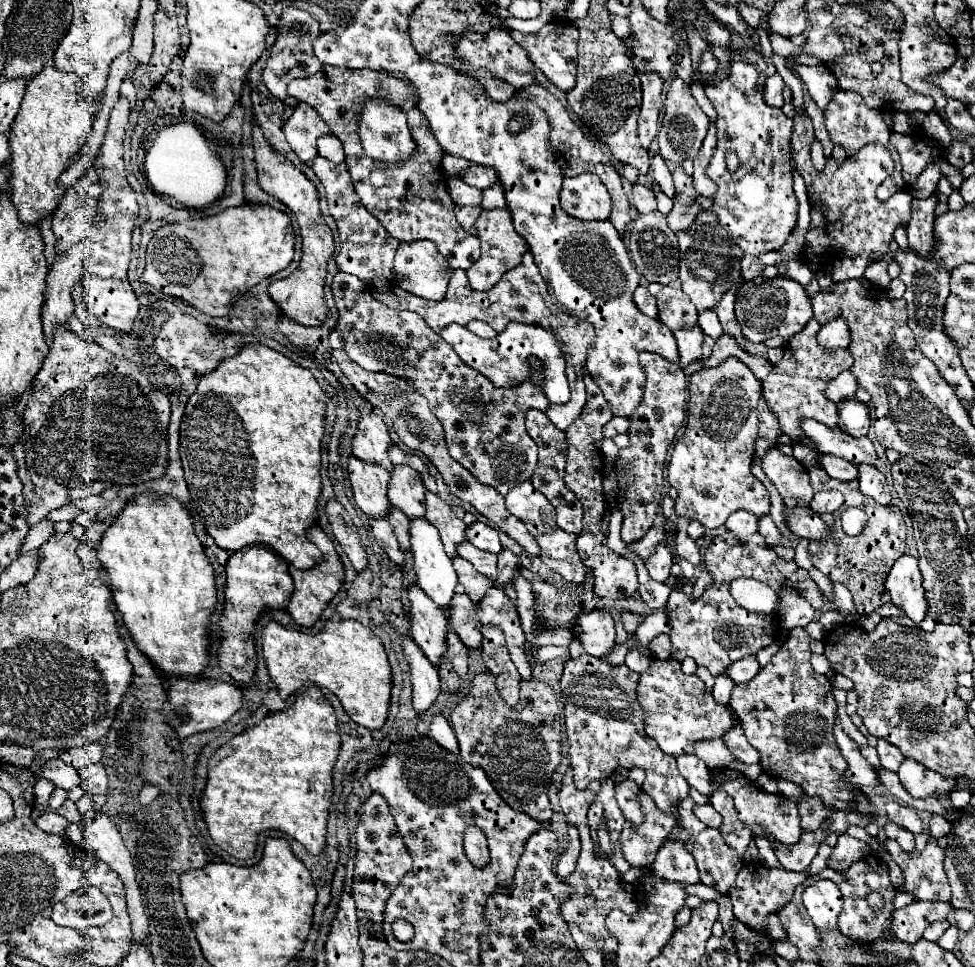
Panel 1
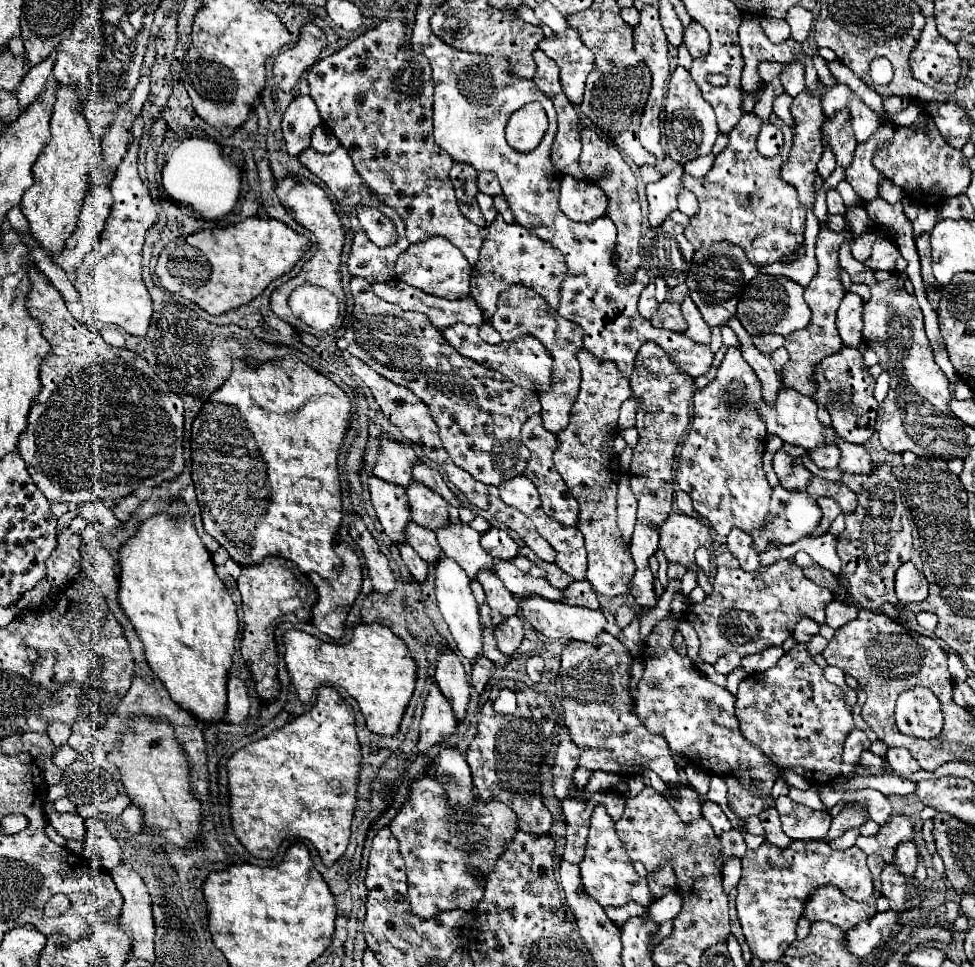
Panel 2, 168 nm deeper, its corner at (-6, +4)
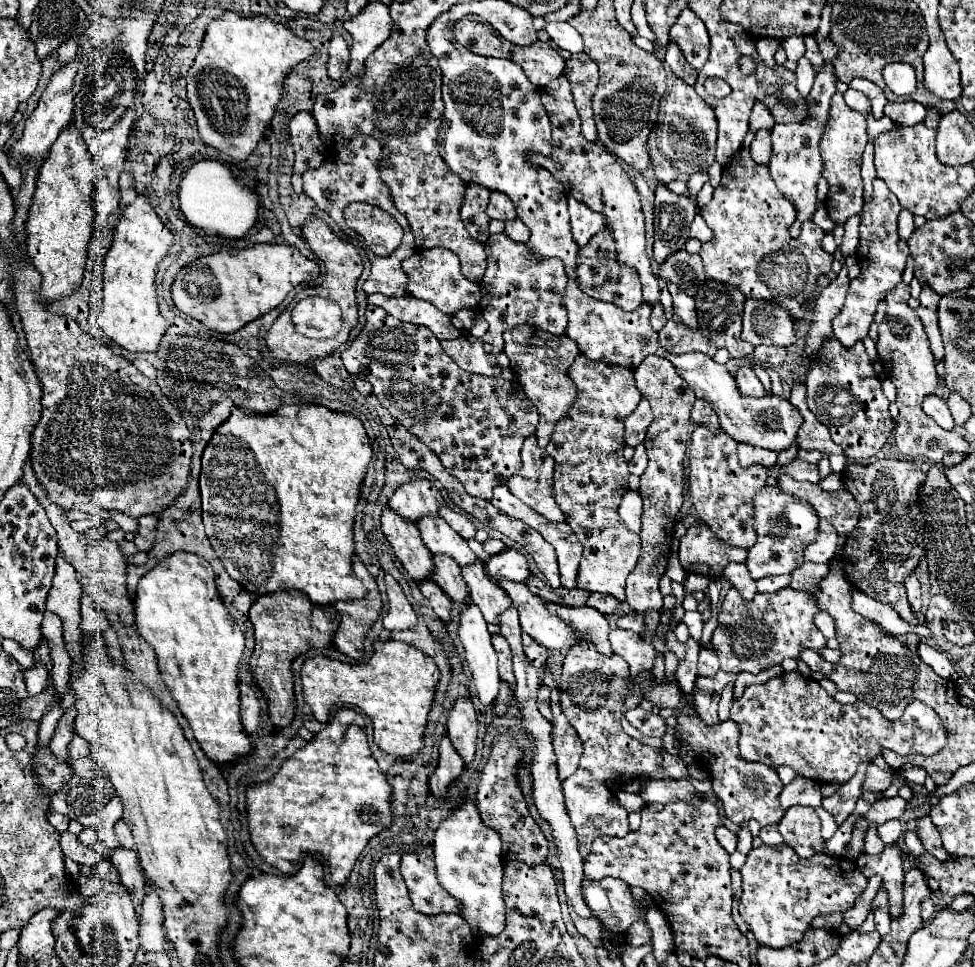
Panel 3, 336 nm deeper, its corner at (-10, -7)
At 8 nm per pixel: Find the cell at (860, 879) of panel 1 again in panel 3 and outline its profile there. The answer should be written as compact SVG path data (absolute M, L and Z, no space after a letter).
M878 876L868 878L868 886L866 886L866 890L858 896L856 904L854 904L850 910L844 912L844 922L846 922L852 930L854 930L856 926L860 926L860 924L866 920L866 916L868 916L868 912L870 912L870 906L872 906L872 898L876 896L878 888L880 888L880 880L878 880Z

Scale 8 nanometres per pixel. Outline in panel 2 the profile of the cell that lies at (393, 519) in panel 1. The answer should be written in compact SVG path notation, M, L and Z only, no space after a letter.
M410 521L406 525L406 543L428 563L436 561L442 555L442 549L436 541L436 533L414 521Z

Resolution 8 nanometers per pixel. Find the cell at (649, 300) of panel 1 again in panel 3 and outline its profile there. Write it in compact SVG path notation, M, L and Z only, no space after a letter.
M658 302L658 304L654 304L654 308L652 308L650 324L652 324L652 328L654 328L654 330L662 330L662 328L664 328L664 324L666 324L664 308L662 308L662 304L660 304L660 302Z

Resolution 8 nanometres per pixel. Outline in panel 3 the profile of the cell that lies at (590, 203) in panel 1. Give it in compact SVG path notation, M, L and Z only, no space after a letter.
M568 198L568 208L570 208L572 238L582 248L590 242L590 238L594 234L598 234L604 228L604 220L602 220L602 216L590 212L590 208L586 208L586 204L582 204L574 198Z

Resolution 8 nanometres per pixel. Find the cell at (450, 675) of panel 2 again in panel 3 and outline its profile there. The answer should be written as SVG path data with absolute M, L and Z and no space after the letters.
M468 698L456 700L454 708L448 716L448 738L456 752L462 756L464 766L468 768L474 760L476 752L476 740L478 740L478 724L476 724L476 712L472 708L472 702Z

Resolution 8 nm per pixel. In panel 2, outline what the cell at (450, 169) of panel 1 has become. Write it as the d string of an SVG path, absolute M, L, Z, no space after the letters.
M454 161L452 169L450 169L449 177L456 189L456 197L458 197L458 205L462 209L462 213L474 221L476 225L480 225L480 231L488 227L478 203L476 203L476 193L478 193L477 180L478 174L472 165L468 163L460 163Z

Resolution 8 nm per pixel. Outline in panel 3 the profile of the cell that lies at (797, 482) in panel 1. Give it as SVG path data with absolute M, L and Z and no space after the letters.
M786 476L778 478L778 488L782 488L782 492L786 492L790 496L796 496L796 498L808 502L818 512L818 518L828 520L840 536L850 534L858 524L860 504L844 488L838 492L826 492L818 484L798 482L798 480L790 480Z

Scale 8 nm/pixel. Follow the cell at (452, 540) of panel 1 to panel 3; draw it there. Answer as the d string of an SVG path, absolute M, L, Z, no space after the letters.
M480 560L470 564L470 568L462 568L462 572L470 586L470 598L480 608L484 620L488 624L500 624L500 614L512 606L506 592L502 592L502 588L498 588L498 584L486 576L484 562Z

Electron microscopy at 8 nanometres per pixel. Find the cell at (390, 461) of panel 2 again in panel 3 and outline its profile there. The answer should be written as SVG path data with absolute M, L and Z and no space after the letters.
M414 480L410 484L402 484L400 490L394 492L390 500L390 508L408 522L418 524L424 516L438 516L444 498L438 488L432 488L428 480Z

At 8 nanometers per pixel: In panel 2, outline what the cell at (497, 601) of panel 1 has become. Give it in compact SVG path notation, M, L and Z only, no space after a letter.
M530 655L526 659L526 673L530 677L530 681L536 685L540 681L540 675L542 675L542 669L544 669L544 659L540 655Z

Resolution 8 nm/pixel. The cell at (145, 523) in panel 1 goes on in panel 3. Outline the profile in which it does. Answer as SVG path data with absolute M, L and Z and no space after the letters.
M186 552L168 556L140 578L134 608L138 634L154 648L162 678L204 754L216 766L240 762L252 752L250 736L240 720L236 676L244 634L218 596L210 564Z

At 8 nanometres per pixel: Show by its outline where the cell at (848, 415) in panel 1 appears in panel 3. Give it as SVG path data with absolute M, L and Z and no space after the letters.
M836 336L826 340L818 350L818 356L810 360L806 388L808 408L820 424L830 428L832 440L842 448L846 458L866 460L878 454L894 428L894 420L888 412L890 402L882 394L882 382L872 368L862 340L852 348L838 344Z

